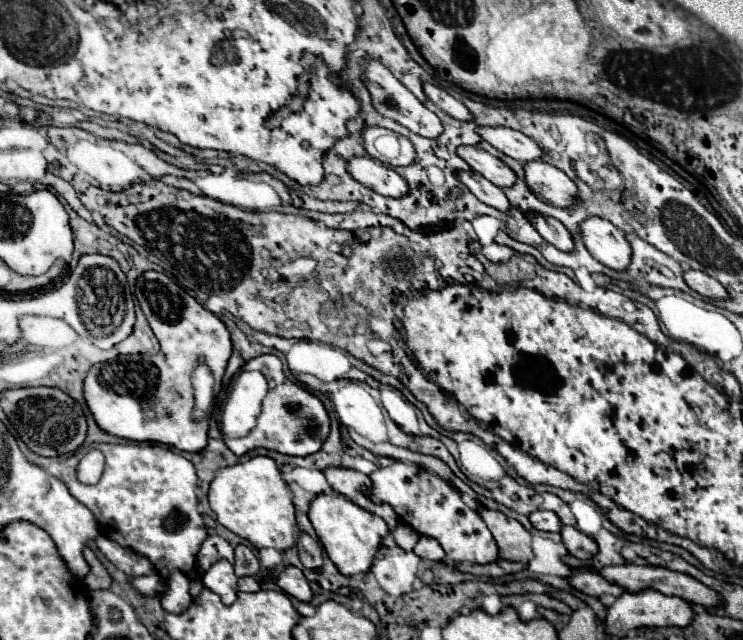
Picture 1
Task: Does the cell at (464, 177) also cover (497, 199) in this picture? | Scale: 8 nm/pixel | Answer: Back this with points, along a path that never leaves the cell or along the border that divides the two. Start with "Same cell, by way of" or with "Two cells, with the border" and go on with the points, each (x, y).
Same cell, by way of (485, 198)

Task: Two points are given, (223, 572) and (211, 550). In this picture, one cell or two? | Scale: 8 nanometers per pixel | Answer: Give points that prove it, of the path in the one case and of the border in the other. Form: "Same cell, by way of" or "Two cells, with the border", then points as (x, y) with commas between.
Two cells, with the border (201, 573), (209, 570), (209, 568), (219, 560), (225, 559), (232, 563)

